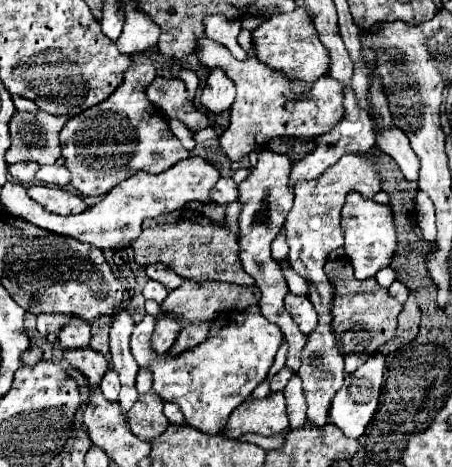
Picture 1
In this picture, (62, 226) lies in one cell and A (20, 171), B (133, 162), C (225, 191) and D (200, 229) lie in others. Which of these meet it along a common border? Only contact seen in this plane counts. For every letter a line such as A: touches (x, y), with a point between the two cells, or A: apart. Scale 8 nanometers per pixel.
A: touches (17, 182)
B: touches (146, 173)
C: touches (212, 188)
D: touches (152, 217)

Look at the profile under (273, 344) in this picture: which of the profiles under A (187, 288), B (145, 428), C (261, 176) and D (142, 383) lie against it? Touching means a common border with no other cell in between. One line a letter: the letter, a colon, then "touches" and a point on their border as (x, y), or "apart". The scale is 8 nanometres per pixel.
A: touches (228, 312)
B: touches (158, 395)
C: touches (273, 322)
D: touches (151, 375)

